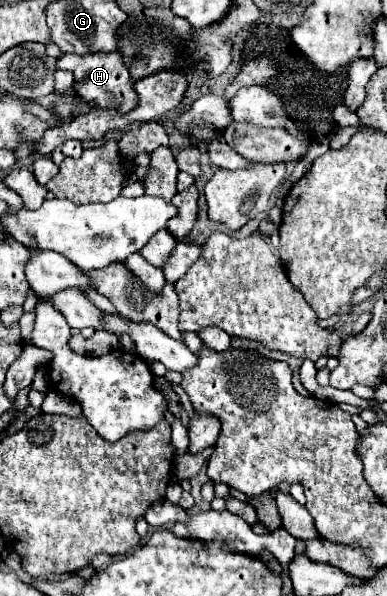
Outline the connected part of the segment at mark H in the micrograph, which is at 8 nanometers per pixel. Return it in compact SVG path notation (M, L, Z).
M118 52L88 54L88 56L64 54L58 60L58 68L70 70L74 74L74 88L78 90L78 96L84 98L88 104L128 114L138 102L138 96L134 94L134 82L130 82L130 72L126 70L126 66L122 66L122 56Z

